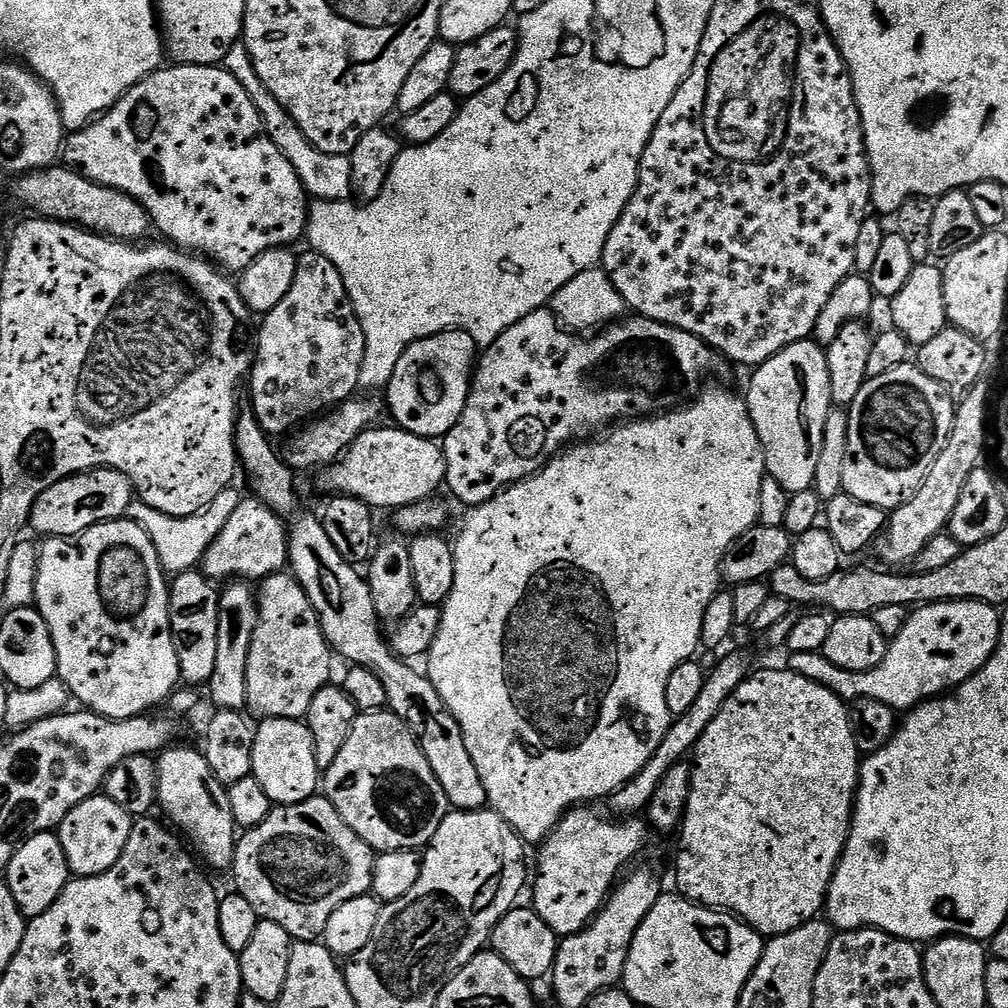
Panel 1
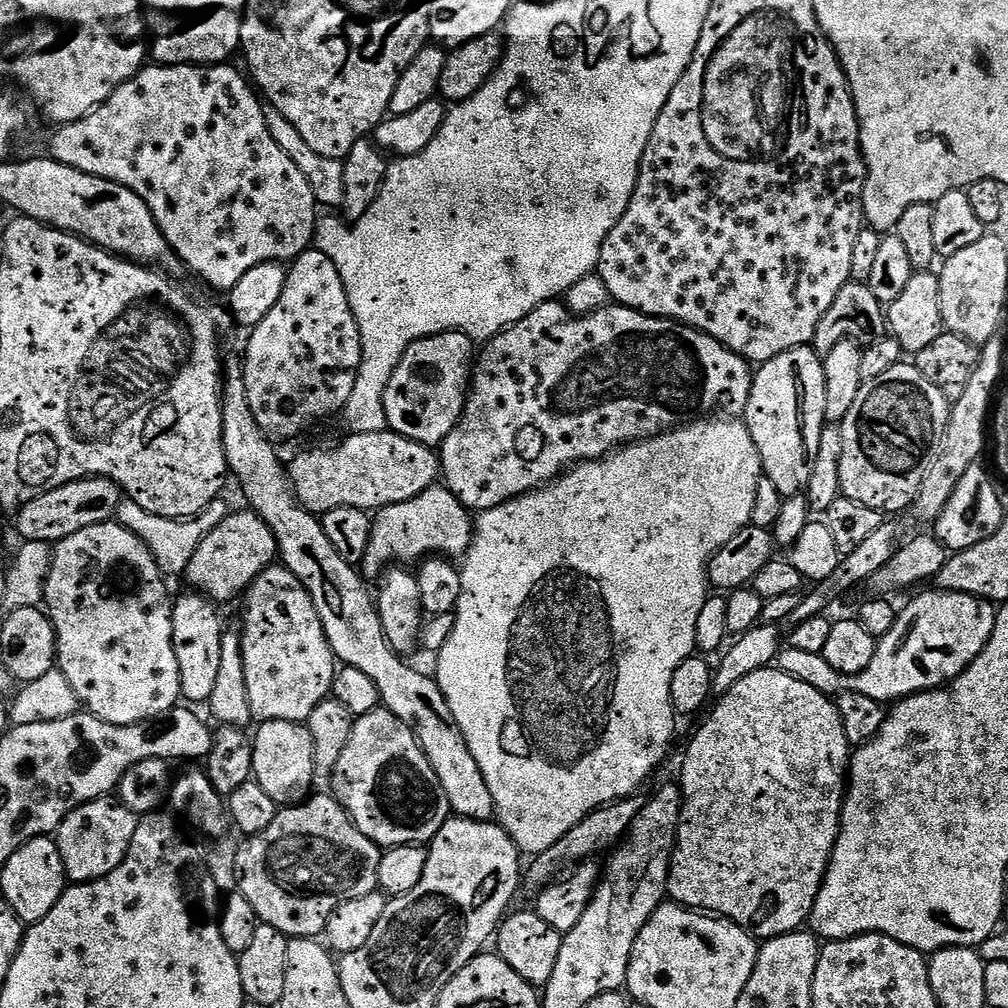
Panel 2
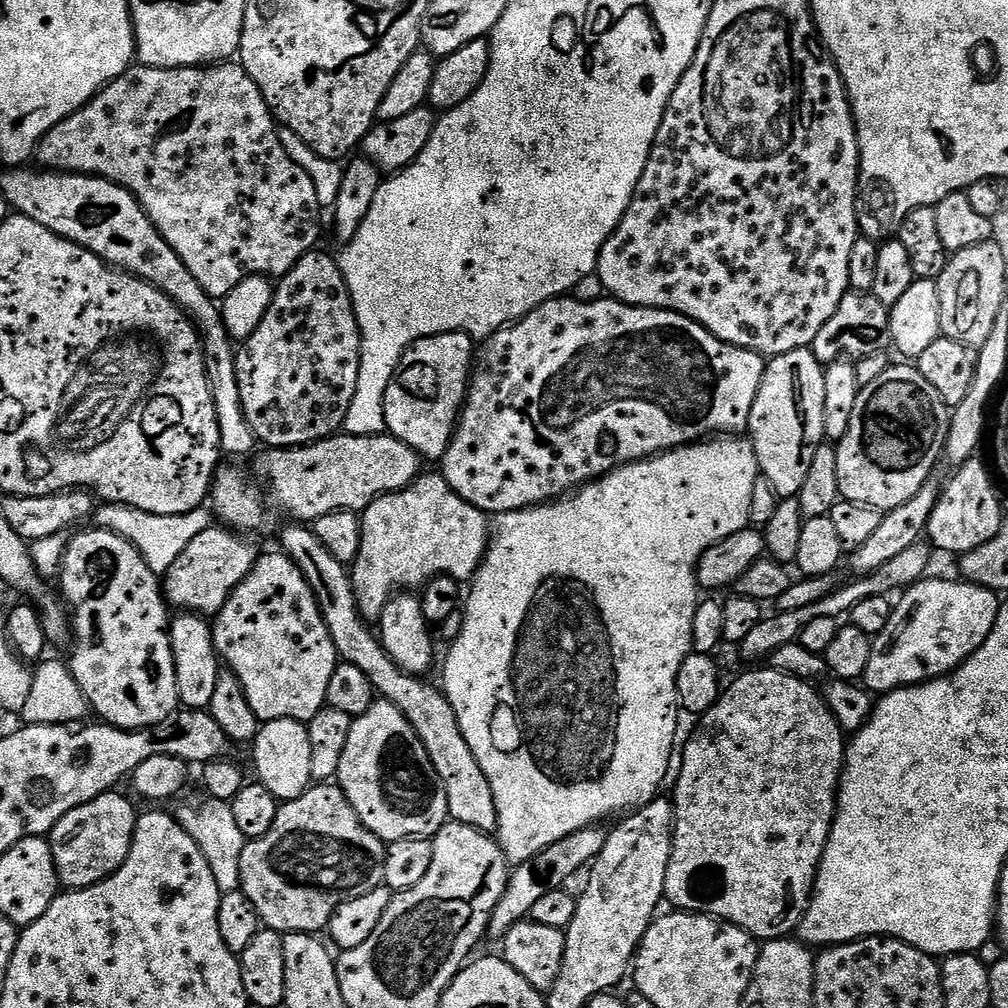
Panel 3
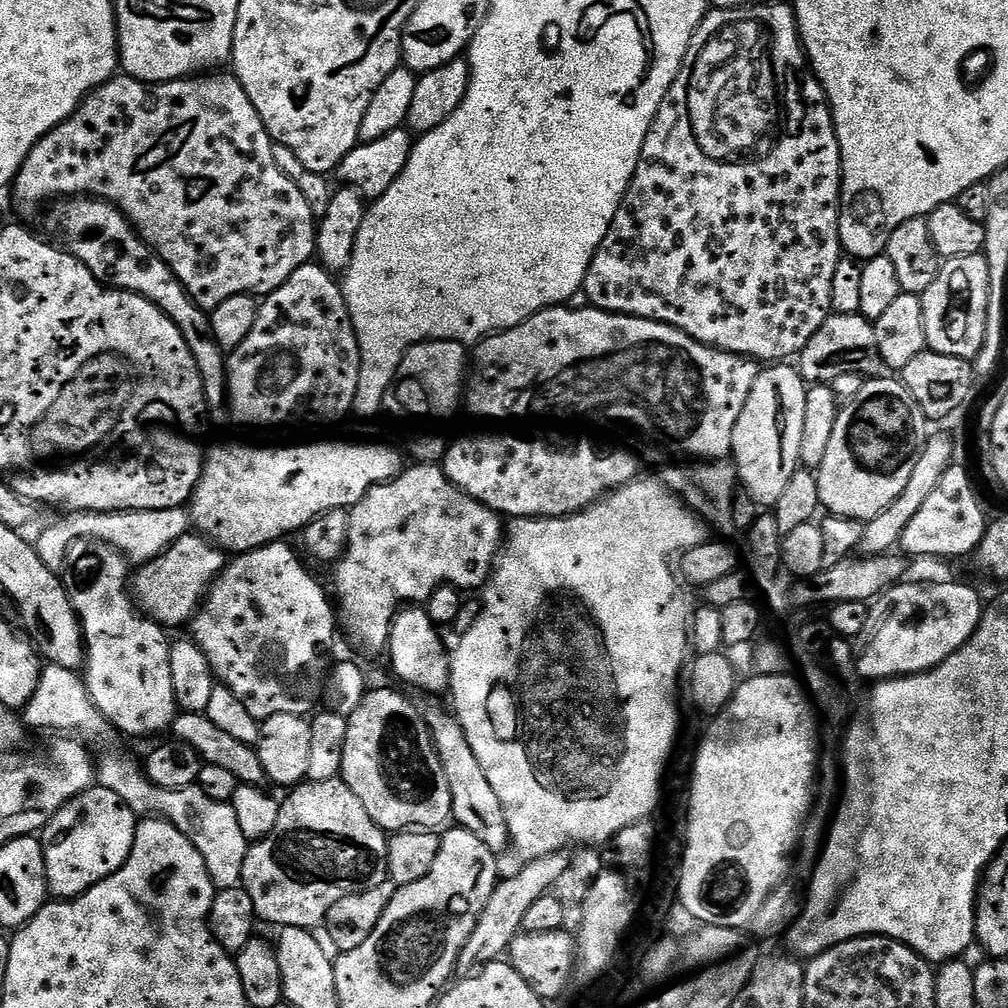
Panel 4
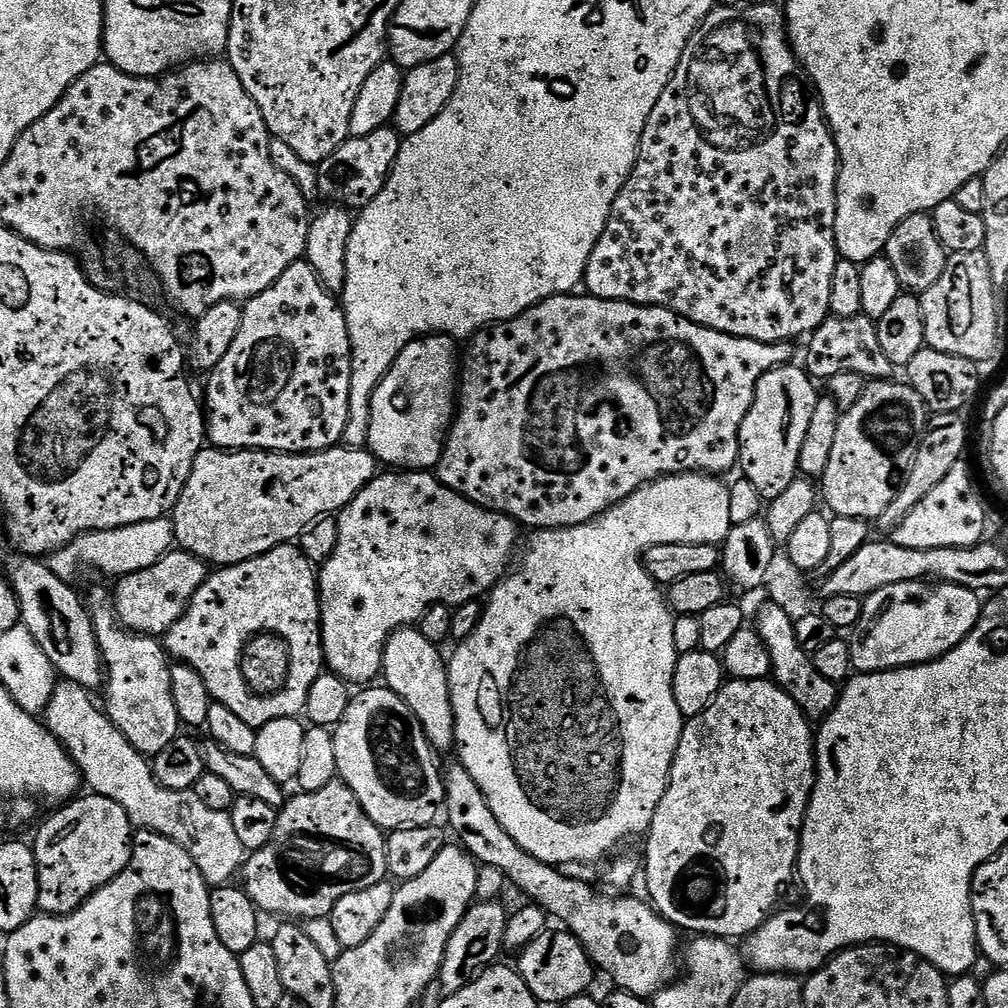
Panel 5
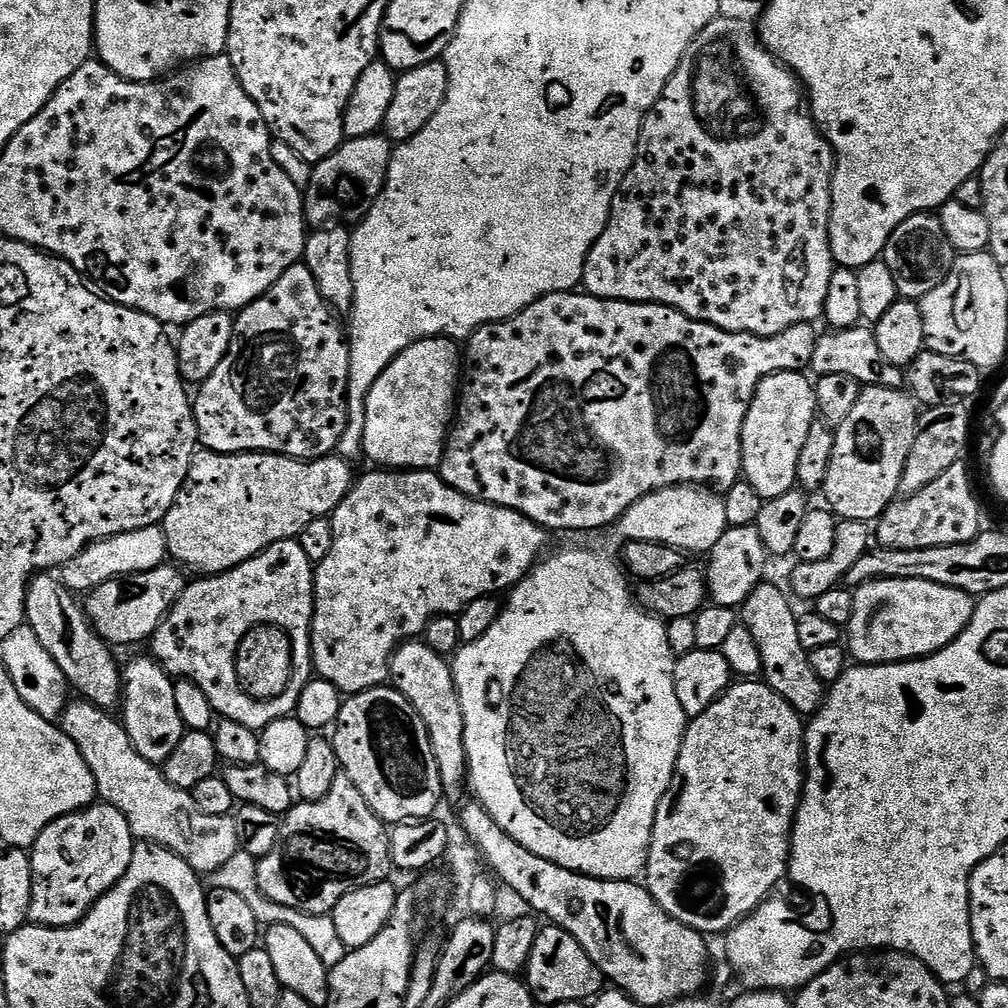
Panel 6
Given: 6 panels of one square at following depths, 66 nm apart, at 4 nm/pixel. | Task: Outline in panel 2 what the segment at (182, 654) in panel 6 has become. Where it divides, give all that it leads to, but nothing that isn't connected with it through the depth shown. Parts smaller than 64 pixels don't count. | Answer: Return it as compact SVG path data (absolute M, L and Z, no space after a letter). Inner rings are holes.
M283 566L266 569L248 588L242 597L244 620L256 624L242 639L242 662L246 674L246 690L250 694L250 710L257 721L285 720L287 716L302 716L305 722L314 714L314 706L329 699L332 683L338 671L336 655L330 650L326 630L322 630L322 618L310 598L310 594L298 582L292 571Z

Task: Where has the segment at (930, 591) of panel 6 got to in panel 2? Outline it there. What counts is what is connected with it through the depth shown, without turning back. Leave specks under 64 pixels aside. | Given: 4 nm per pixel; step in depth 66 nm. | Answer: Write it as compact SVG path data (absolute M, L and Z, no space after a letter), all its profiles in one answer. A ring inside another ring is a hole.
M921 591L905 608L899 609L890 634L879 637L876 653L866 670L857 676L833 675L833 693L857 692L888 706L919 692L931 692L958 679L982 654L994 634L997 605L970 594Z

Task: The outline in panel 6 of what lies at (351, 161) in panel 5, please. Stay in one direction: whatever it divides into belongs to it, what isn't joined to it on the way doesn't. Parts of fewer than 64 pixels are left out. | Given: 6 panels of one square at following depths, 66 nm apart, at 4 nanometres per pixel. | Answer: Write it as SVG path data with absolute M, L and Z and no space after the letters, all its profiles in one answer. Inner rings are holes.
M383 134L345 139L334 154L313 167L310 182L303 189L305 221L312 226L332 226L337 222L352 226L363 220L384 189L393 151Z

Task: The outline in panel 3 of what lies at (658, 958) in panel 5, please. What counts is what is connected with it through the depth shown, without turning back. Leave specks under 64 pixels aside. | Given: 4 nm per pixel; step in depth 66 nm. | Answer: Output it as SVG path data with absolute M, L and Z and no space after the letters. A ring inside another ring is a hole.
M288 526L284 533L280 536L279 547L285 556L289 556L291 560L298 566L298 570L302 570L302 574L306 578L306 582L310 586L310 590L316 595L316 600L320 604L320 613L324 616L326 626L330 630L330 638L336 647L337 657L343 663L350 666L358 666L358 670L362 670L362 674L366 674L366 678L372 683L373 689L383 699L389 700L394 706L398 706L398 710L402 710L402 714L410 722L410 726L418 734L418 738L422 742L422 746L426 750L426 754L430 758L430 762L434 766L434 770L438 774L438 778L442 782L442 786L446 790L446 802L448 803L448 815L455 823L465 824L471 828L476 828L480 832L489 834L495 833L498 828L498 819L496 816L496 799L490 790L490 782L486 778L486 774L482 774L482 770L478 766L478 762L474 758L474 754L470 750L470 746L466 742L466 738L462 734L462 730L458 726L458 718L454 714L454 710L450 706L448 697L444 695L439 687L436 688L432 684L427 684L427 679L412 676L409 672L403 672L386 654L384 645L380 643L377 633L370 629L369 621L361 616L356 599L354 598L354 590L352 589L352 578L349 569L345 565L338 562L338 558L334 558L326 546L322 546L322 542L315 534L315 531L308 526Z

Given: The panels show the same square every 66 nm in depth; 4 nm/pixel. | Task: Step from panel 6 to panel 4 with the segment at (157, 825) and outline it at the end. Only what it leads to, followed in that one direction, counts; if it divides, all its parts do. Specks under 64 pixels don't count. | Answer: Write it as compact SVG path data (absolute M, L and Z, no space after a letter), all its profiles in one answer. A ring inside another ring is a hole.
M48 664L41 669L38 688L34 698L23 709L22 720L29 729L49 728L56 732L52 734L75 734L85 741L108 740L114 736L112 725L90 699L83 677L75 669L57 664ZM108 756L98 764L98 784L106 790L114 790L126 806L140 818L159 818L170 822L190 842L194 842L194 850L202 854L202 862L206 862L206 870L217 889L235 888L241 883L242 866L246 862L250 842L242 828L238 826L238 816L234 814L234 806L226 802L214 802L214 798L206 798L198 786L190 788L159 788L148 779L145 769L140 768L128 756Z

